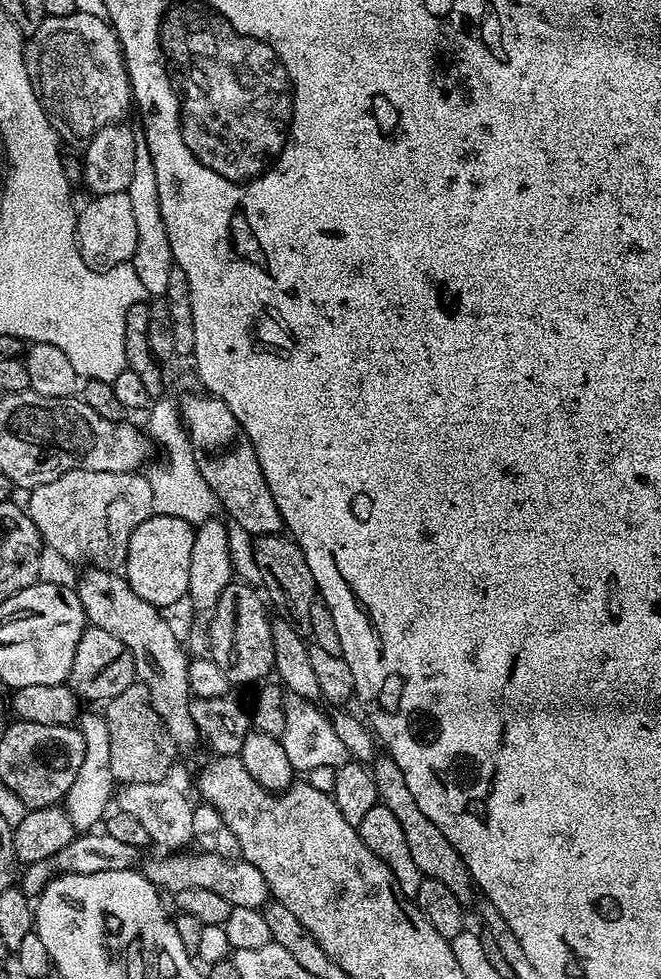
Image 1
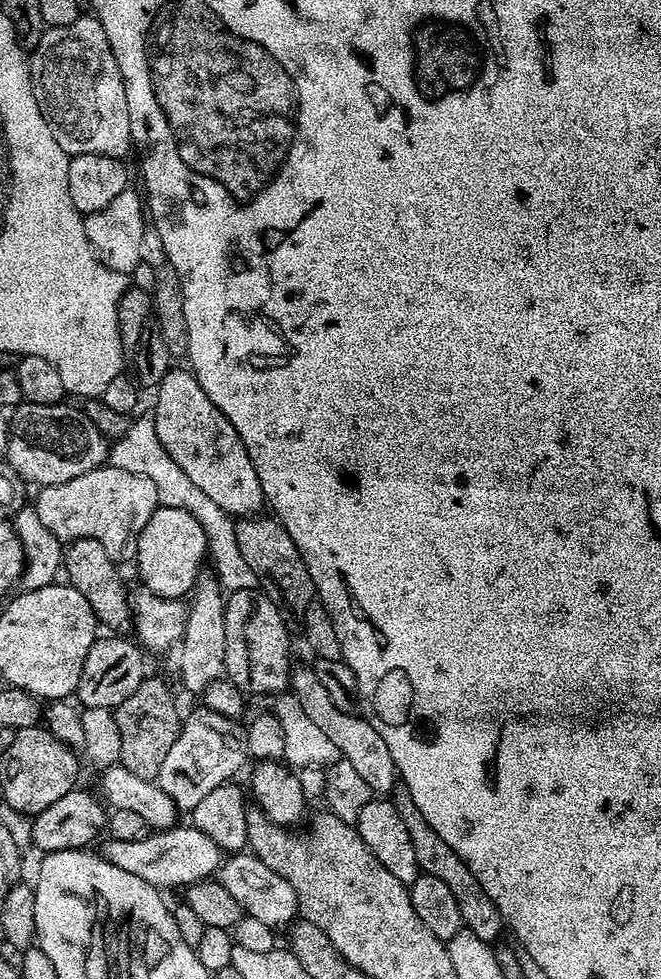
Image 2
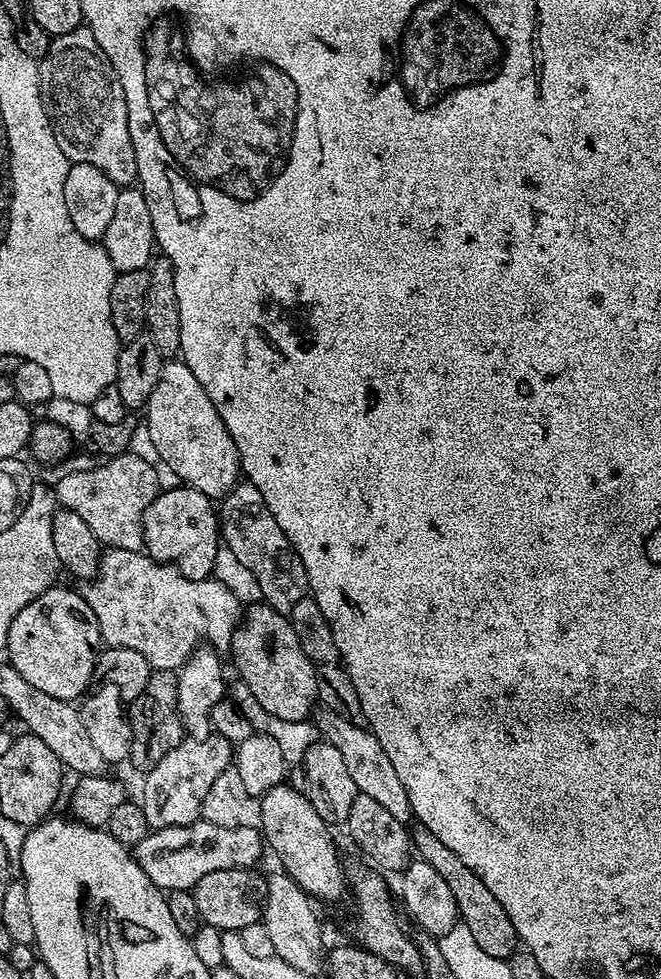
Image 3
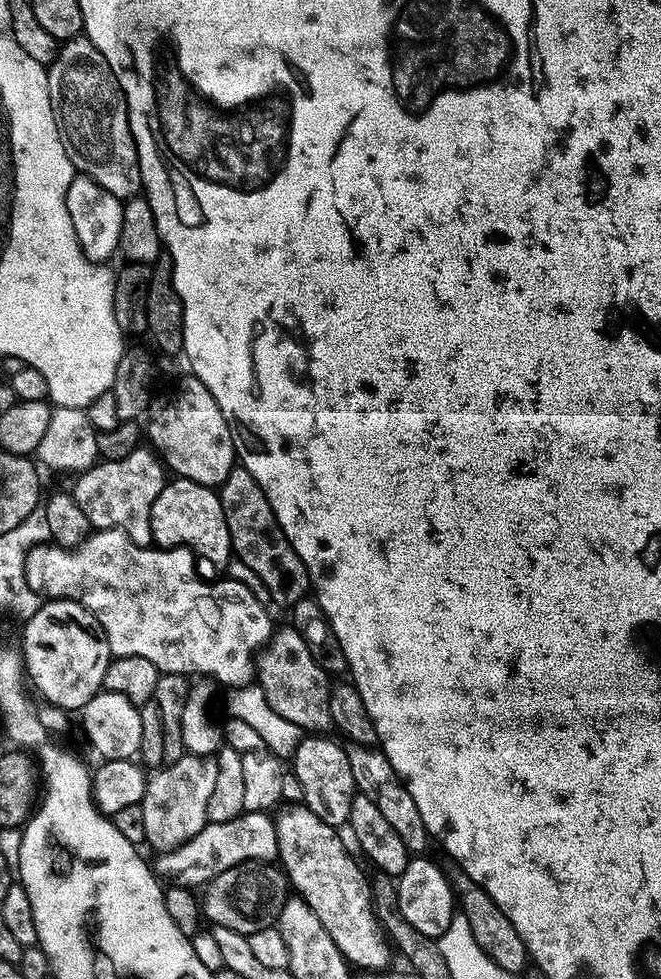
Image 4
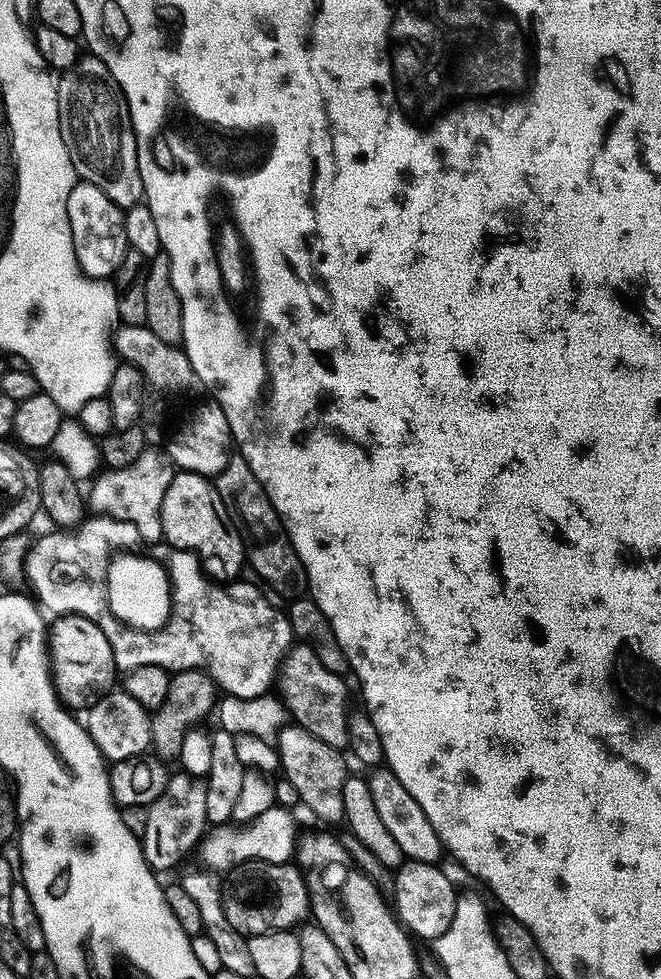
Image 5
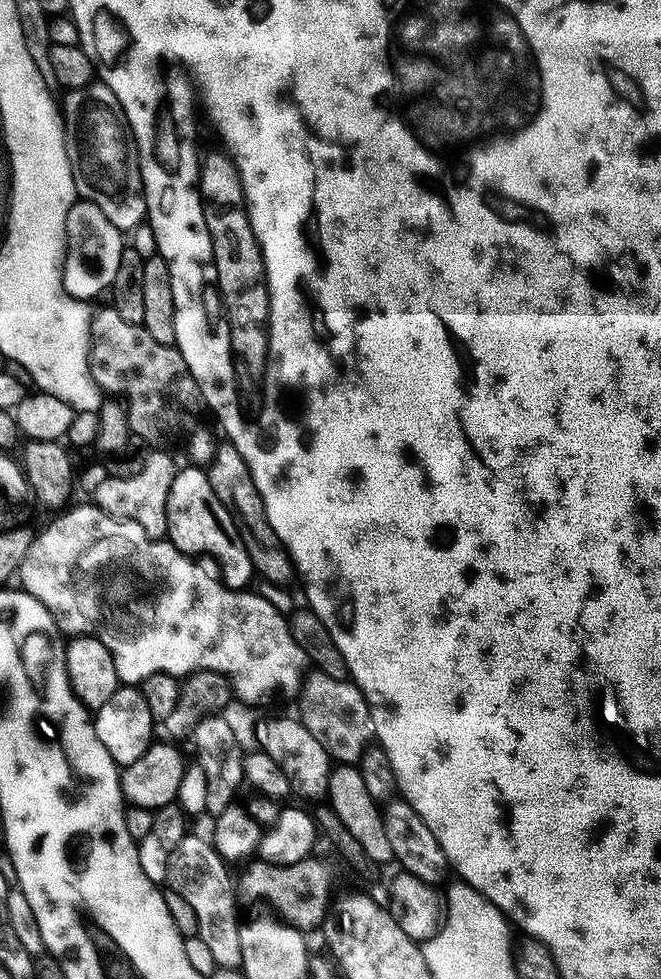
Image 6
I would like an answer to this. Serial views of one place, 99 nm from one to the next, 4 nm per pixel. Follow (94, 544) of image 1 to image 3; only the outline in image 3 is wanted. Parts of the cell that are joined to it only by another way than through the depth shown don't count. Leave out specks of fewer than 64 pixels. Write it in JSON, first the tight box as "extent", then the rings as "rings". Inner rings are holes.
{"extent":[54,454,161,551],"rings":[[[131,454],[105,459],[97,468],[68,472],[54,487],[60,508],[69,508],[94,530],[101,545],[141,551],[144,548],[144,515],[161,491],[158,468]]]}

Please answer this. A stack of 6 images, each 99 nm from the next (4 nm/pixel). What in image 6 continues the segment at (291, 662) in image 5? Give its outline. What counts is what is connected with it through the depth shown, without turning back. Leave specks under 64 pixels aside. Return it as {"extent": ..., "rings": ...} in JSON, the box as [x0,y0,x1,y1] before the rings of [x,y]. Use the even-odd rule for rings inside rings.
{"extent":[298,671,376,765],"rings":[[[313,671],[302,685],[299,700],[298,719],[306,726],[306,730],[310,730],[310,734],[314,734],[314,738],[318,738],[318,742],[322,742],[329,757],[341,764],[359,765],[376,734],[364,693],[351,679],[339,680]]]}

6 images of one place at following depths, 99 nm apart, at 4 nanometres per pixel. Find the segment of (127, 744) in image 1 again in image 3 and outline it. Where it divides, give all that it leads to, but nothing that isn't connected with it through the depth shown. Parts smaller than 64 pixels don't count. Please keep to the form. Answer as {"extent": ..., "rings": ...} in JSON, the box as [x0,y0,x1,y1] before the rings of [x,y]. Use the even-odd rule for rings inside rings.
{"extent":[127,670,186,770],"rings":[[[152,670],[149,682],[138,698],[134,698],[127,705],[128,721],[132,731],[132,755],[130,764],[141,770],[158,766],[174,746],[185,739],[186,733],[180,724],[180,715],[176,709],[178,686],[176,685],[176,672],[172,670]]]}

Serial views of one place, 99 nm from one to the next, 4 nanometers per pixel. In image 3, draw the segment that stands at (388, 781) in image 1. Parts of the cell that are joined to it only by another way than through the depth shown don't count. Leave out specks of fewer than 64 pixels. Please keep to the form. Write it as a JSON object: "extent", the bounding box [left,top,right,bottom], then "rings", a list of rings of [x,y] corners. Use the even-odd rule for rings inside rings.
{"extent":[410,826,518,960],"rings":[[[416,826],[411,829],[410,835],[415,855],[430,866],[434,866],[434,870],[438,870],[442,878],[446,878],[446,886],[450,894],[454,894],[459,923],[470,929],[470,935],[478,942],[479,948],[499,960],[507,960],[509,956],[513,956],[518,950],[518,937],[514,930],[514,922],[510,922],[506,910],[502,910],[502,905],[498,903],[498,898],[490,894],[486,882],[482,882],[478,874],[471,872],[462,863],[462,858],[454,854],[454,850],[449,850],[442,842],[438,842],[438,838],[430,834],[430,830]]]}

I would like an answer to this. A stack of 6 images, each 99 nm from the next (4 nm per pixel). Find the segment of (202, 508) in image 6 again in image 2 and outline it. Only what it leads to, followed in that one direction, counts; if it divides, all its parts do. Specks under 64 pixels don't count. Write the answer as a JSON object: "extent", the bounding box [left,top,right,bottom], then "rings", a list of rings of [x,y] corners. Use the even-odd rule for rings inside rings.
{"extent":[134,507,209,600],"rings":[[[157,507],[156,513],[150,518],[150,522],[146,522],[146,526],[142,530],[142,534],[138,538],[136,543],[136,558],[134,561],[134,567],[140,571],[140,584],[143,587],[150,589],[156,596],[162,597],[164,600],[180,600],[181,598],[187,597],[191,593],[192,589],[196,587],[196,581],[200,579],[202,575],[202,569],[204,560],[206,564],[206,557],[209,555],[208,544],[206,534],[202,530],[202,526],[199,525],[198,521],[195,520],[193,514],[190,514],[182,509],[172,509],[166,507]]]}

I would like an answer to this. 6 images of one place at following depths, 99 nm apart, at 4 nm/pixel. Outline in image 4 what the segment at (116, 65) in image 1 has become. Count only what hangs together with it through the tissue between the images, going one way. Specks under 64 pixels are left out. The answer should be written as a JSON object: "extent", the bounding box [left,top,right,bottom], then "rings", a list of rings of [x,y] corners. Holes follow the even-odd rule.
{"extent":[47,38,142,202],"rings":[[[87,38],[65,40],[59,45],[56,61],[47,65],[47,69],[50,102],[56,115],[56,127],[60,131],[58,140],[64,145],[64,155],[73,169],[89,176],[98,186],[102,186],[102,190],[117,196],[122,202],[139,197],[142,192],[140,163],[128,121],[128,103],[106,58],[102,58],[100,51]]]}

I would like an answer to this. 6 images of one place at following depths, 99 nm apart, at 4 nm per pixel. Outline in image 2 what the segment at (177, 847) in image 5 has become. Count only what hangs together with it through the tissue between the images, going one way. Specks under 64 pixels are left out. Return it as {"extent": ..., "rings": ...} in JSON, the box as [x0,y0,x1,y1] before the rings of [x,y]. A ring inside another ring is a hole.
{"extent":[155,706,250,810],"rings":[[[197,706],[189,716],[183,717],[180,733],[170,746],[170,754],[162,762],[162,770],[155,778],[162,791],[176,803],[180,810],[191,810],[218,786],[229,783],[232,775],[250,760],[243,723],[214,714],[214,710]]]}

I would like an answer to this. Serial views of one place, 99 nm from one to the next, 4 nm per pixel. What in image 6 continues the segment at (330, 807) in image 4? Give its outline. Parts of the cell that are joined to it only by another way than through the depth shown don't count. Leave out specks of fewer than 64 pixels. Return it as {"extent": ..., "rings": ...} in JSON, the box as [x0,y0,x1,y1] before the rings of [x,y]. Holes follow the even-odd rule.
{"extent":[256,715,334,802],"rings":[[[295,715],[292,716],[268,716],[257,719],[256,742],[259,751],[270,754],[274,762],[286,774],[293,789],[304,796],[309,796],[312,802],[327,797],[328,794],[328,773],[332,771],[334,764],[330,759],[328,751],[306,730],[306,726]],[[320,796],[320,797],[319,797]]]}

